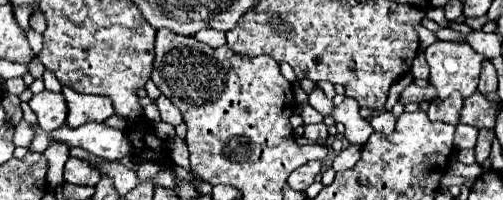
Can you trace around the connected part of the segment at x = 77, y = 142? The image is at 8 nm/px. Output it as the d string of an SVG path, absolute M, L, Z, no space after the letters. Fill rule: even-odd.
M97 122L83 124L79 128L62 126L51 133L40 129L35 134L29 150L43 153L51 142L60 142L68 147L81 146L87 152L105 160L121 160L131 152L131 144L127 144L125 132Z

